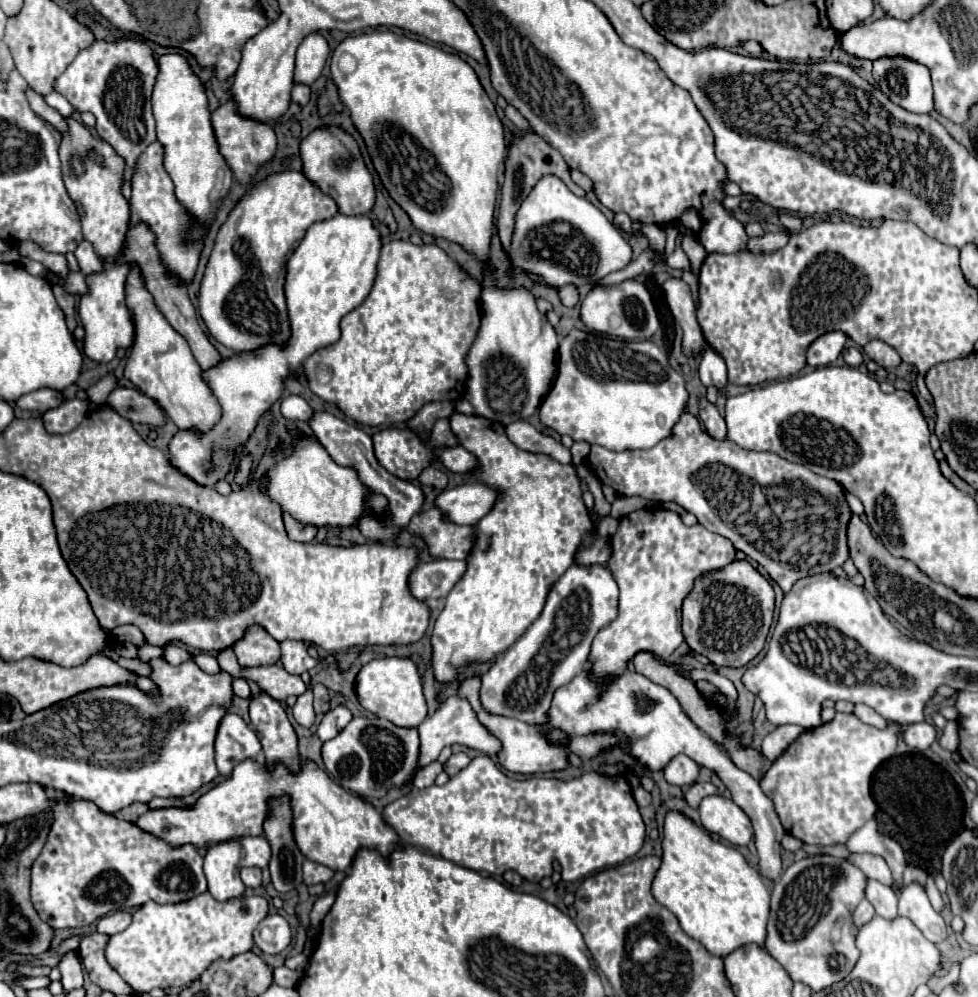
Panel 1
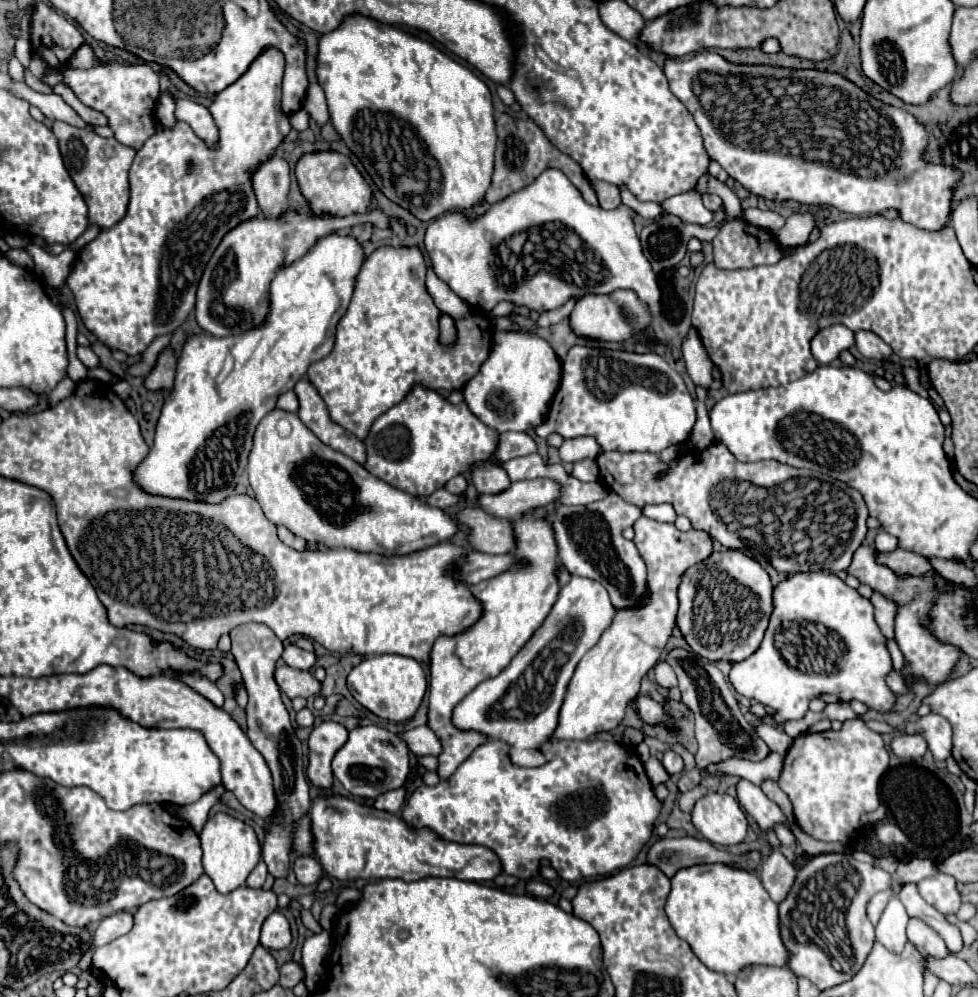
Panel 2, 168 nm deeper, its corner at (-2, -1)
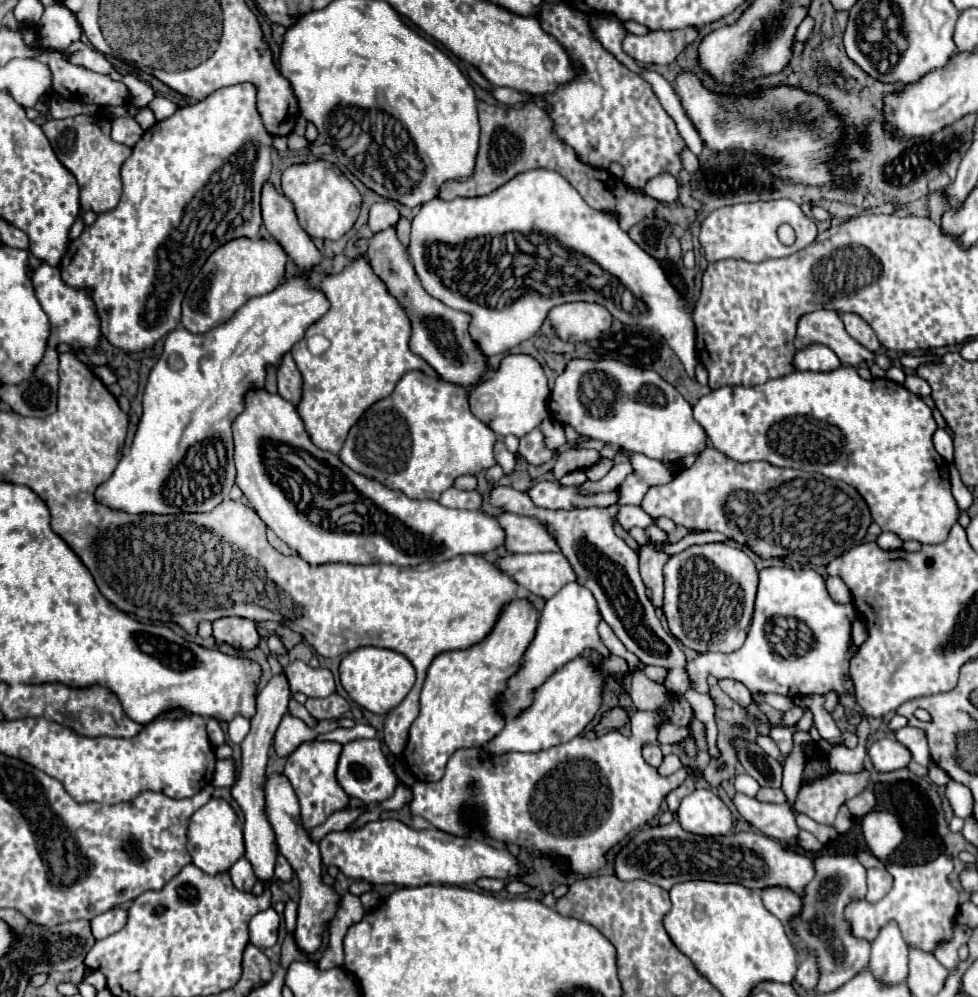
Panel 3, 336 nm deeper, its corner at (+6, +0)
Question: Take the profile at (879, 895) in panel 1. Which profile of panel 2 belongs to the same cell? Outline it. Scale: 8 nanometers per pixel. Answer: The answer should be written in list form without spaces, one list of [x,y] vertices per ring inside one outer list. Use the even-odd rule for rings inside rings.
[[[893,896],[883,914],[881,914],[881,920],[879,924],[875,926],[875,934],[877,934],[877,940],[889,948],[891,952],[901,952],[901,948],[905,946],[907,942],[907,936],[905,936],[905,926],[907,926],[907,910],[905,906],[901,904],[901,900],[897,896]]]

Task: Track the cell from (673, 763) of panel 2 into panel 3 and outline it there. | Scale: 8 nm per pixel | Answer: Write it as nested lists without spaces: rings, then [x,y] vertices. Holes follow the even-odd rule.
[[[651,743],[643,745],[643,759],[645,759],[649,765],[653,765],[653,767],[659,767],[659,763],[661,763],[661,759],[663,759],[663,755],[661,755],[661,749],[659,749],[657,745],[651,745]]]

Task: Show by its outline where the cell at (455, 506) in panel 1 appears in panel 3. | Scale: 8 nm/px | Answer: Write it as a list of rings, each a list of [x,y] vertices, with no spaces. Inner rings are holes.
[[[537,481],[527,495],[543,509],[577,509],[577,507],[609,507],[619,503],[619,489],[607,493],[581,493],[579,487],[563,487],[557,481]]]

